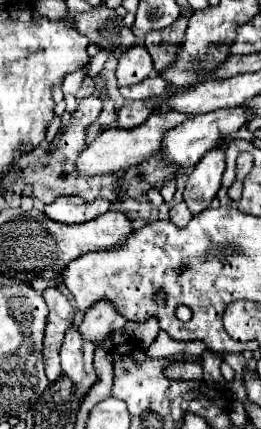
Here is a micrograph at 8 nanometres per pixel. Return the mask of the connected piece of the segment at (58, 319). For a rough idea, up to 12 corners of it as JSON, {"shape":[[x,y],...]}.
{"shape":[[44,289],[50,315],[44,335],[46,377],[60,377],[60,343],[74,307],[56,289]]}

